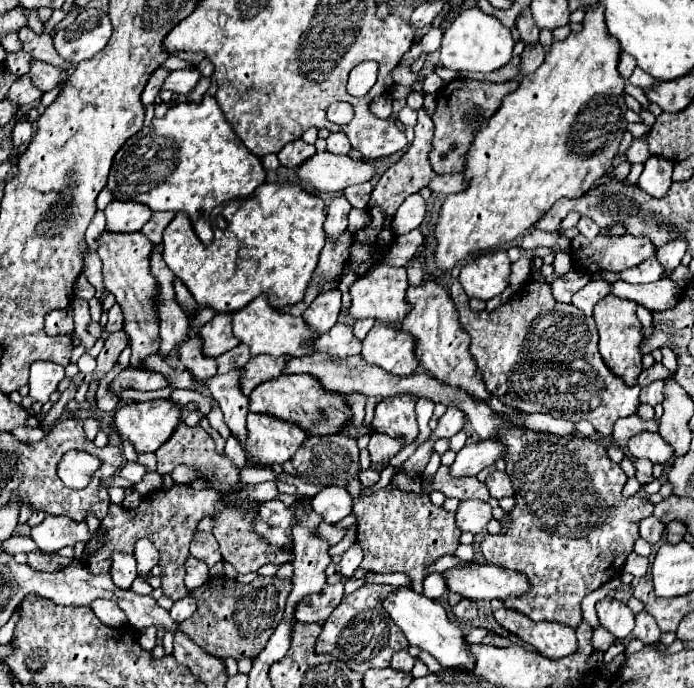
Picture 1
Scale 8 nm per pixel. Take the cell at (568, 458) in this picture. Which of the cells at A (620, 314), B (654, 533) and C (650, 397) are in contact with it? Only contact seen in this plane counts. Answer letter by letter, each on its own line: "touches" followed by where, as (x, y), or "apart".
A: apart
B: touches (640, 522)
C: apart

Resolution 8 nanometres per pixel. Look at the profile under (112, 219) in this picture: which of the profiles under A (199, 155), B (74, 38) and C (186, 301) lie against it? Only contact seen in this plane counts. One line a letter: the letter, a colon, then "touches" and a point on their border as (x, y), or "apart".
A: touches (135, 202)
B: apart
C: apart

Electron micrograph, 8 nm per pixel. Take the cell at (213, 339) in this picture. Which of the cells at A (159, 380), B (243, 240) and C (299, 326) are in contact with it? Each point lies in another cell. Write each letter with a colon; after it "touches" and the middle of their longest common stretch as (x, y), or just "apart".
A: apart
B: touches (224, 311)
C: touches (232, 329)

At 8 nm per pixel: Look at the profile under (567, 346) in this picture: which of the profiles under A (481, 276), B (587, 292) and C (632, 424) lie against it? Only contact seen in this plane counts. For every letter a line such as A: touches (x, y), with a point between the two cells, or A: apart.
A: touches (463, 288)
B: touches (580, 309)
C: touches (617, 421)

